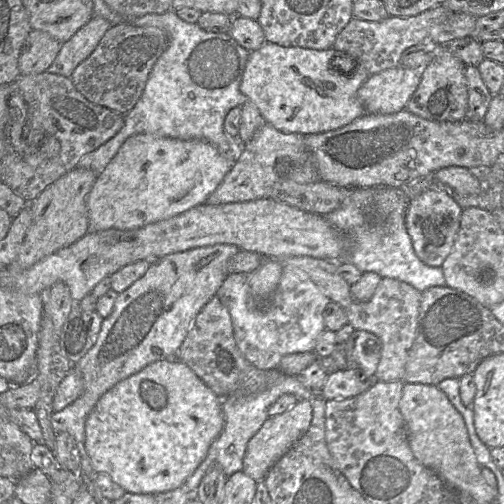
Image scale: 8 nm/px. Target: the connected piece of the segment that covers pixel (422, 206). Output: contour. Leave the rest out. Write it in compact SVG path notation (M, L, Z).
M428 189L408 204L405 212L405 225L417 257L426 265L441 267L452 250L460 228L462 208L448 190Z

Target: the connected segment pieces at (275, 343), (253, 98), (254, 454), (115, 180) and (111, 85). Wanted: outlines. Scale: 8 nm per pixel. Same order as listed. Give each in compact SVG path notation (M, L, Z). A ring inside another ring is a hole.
M283 269L275 292L264 307L255 306L249 286L249 275L231 273L216 294L229 311L234 338L243 357L260 370L277 369L281 359L289 354L313 352L318 336L325 330L323 312L330 302L321 289L300 269Z
M265 42L259 49L250 52L240 84L240 90L248 98L248 100L256 105L264 120L283 133L299 133L302 135L311 135L337 130L351 124L366 113L364 107L358 100L357 92L362 84L370 77L370 74L363 67L357 66L351 57L345 55L346 54L337 52L332 47L326 50L315 50L302 47L284 47L274 43ZM348 61L351 63L351 73L349 75L340 74L336 70L332 69L332 66L336 65L339 69L345 70L345 67L340 67L340 65L342 65L340 62L348 64Z
M298 400L296 405L284 413L268 417L247 444L242 472L255 482L263 481L272 466L308 431L311 421L311 400Z
M133 135L98 175L87 196L90 231L135 230L184 213L205 203L232 167L231 161L203 140Z
M124 21L110 26L96 49L76 67L70 78L89 101L125 115L140 99L153 66L169 44L170 37L163 29L137 27Z

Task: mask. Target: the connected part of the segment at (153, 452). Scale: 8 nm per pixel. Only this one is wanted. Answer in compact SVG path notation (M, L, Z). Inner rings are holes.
M165 359L120 381L98 400L86 419L85 448L94 471L108 475L126 493L156 495L183 486L223 427L222 399L179 359Z

